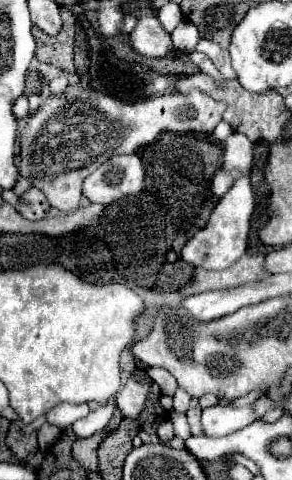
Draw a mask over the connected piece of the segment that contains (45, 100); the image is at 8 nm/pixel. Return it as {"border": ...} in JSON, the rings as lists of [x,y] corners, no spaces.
{"border":[[[69,85],[61,97],[33,95],[29,109],[29,123],[21,131],[21,175],[45,193],[51,207],[75,211],[81,201],[83,179],[105,163],[105,159],[119,153],[133,153],[139,147],[153,143],[163,131],[211,133],[221,121],[225,103],[219,103],[201,91],[191,91],[129,105],[109,95]]]}

